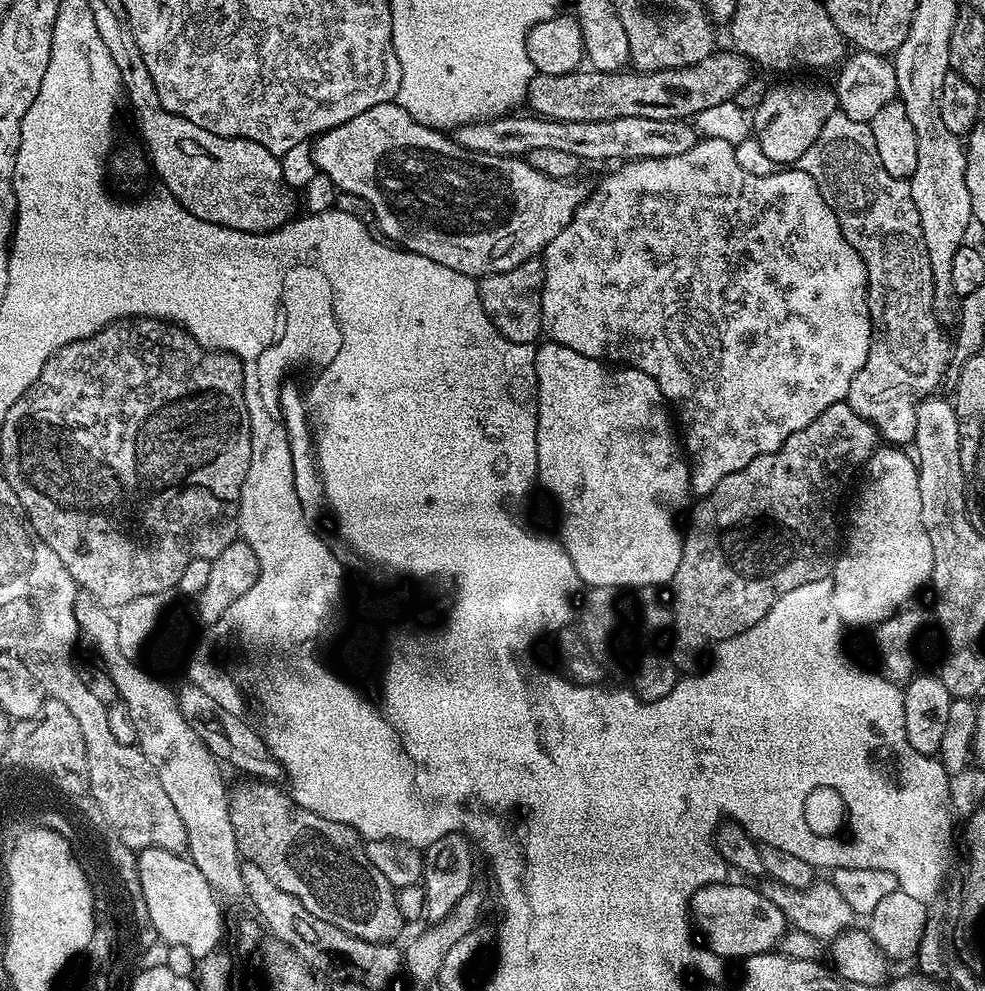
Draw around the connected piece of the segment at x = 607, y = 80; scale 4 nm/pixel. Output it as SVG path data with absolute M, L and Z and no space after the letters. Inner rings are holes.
M735 50L713 51L702 62L686 68L667 68L658 72L625 70L598 72L577 70L570 74L536 74L530 81L526 103L537 116L566 122L602 122L614 118L658 118L683 120L694 118L710 106L735 100L736 95L753 79L753 65Z

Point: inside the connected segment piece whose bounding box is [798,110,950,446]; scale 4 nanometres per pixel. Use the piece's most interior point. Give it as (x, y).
(908, 355)

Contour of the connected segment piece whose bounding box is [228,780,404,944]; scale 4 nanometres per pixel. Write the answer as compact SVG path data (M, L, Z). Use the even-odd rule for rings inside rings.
M246 780L244 784L240 785L236 792L231 793L229 797L228 812L232 828L234 830L237 850L241 859L245 863L258 866L266 878L271 880L273 884L278 886L280 890L284 890L286 894L291 894L297 898L298 902L306 908L310 914L319 918L322 922L329 922L332 926L337 926L338 929L343 930L351 937L362 938L363 941L368 941L371 944L385 944L391 943L396 940L396 936L401 932L402 926L404 927L404 919L398 908L397 891L386 880L386 876L374 867L368 858L367 849L363 844L362 838L359 833L356 833L348 824L336 823L333 820L322 818L320 815L314 814L312 811L306 811L304 808L296 806L291 800L291 797L281 787L273 783L265 783L257 780Z

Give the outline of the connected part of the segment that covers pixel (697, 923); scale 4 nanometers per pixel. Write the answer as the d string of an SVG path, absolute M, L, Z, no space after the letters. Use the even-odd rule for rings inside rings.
M728 883L709 884L696 891L692 899L694 926L704 936L705 947L722 960L745 960L754 954L773 951L788 930L786 916L761 889Z

